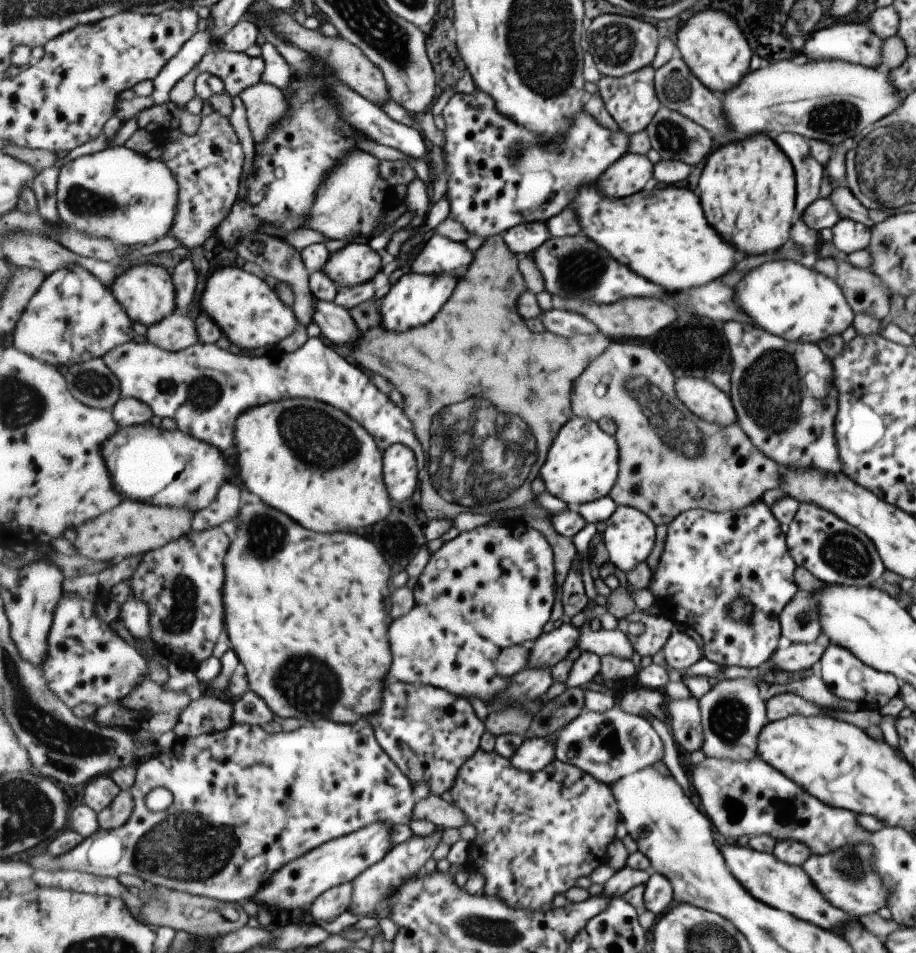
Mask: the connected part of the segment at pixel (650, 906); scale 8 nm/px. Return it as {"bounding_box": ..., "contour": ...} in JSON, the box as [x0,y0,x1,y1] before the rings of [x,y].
{"bounding_box":[645,871,674,917],"contour":[[[653,871],[646,885],[645,902],[647,910],[657,917],[666,913],[674,904],[674,886],[667,875]]]}

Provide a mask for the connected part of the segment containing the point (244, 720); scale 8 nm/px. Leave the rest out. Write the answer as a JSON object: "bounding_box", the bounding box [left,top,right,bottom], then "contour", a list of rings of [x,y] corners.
{"bounding_box":[233,691,274,725],"contour":[[[247,691],[241,698],[233,700],[235,724],[261,725],[273,720],[274,712],[255,691]]]}

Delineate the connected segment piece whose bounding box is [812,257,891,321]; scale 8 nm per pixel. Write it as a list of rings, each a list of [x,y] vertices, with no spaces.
[[[820,257],[812,268],[815,272],[833,278],[835,284],[840,288],[842,295],[847,301],[848,307],[854,314],[866,314],[875,320],[881,321],[889,314],[891,292],[869,269],[853,268],[846,260],[835,260],[834,258]]]

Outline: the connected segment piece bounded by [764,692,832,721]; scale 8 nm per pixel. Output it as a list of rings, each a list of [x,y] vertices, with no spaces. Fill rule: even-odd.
[[[779,693],[764,702],[766,717],[768,721],[777,721],[791,715],[804,717],[818,715],[820,711],[832,709],[820,709],[818,706],[803,700],[794,693]]]

